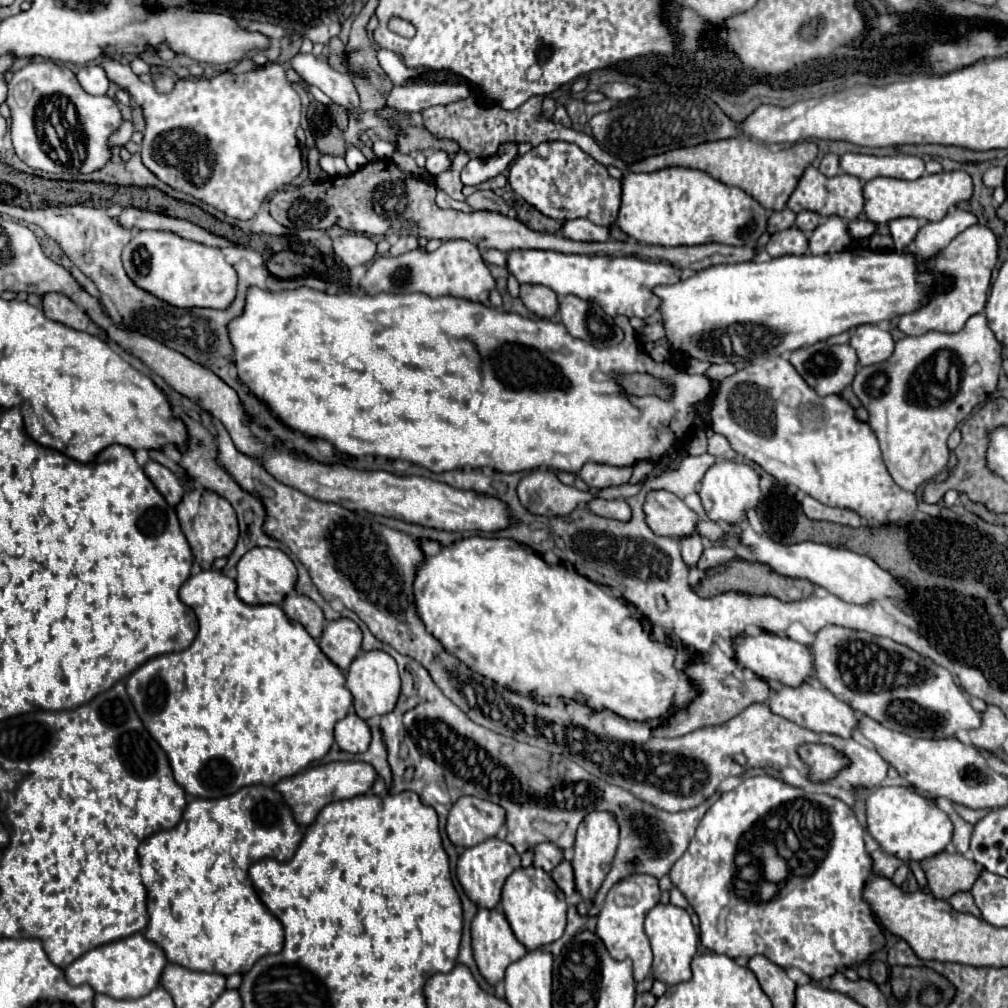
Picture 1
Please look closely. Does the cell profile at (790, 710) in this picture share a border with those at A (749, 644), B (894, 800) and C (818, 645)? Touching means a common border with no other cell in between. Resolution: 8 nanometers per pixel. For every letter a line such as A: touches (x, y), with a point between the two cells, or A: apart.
A: touches (798, 685)
B: apart
C: touches (836, 696)

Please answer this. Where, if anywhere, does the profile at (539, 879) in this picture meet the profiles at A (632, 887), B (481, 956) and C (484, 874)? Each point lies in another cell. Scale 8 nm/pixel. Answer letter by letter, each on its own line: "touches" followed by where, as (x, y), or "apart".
A: apart
B: touches (511, 928)
C: touches (505, 882)

